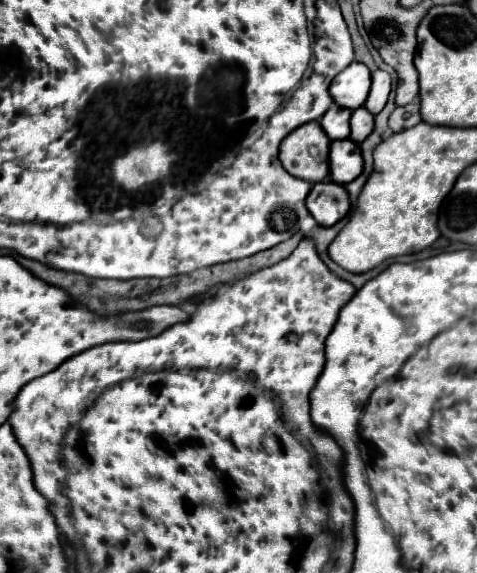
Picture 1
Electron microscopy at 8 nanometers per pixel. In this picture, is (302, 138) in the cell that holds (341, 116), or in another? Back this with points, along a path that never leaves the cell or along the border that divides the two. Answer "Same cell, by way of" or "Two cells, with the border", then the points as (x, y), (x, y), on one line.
Two cells, with the border (318, 121), (320, 123), (320, 126), (323, 128), (323, 131), (325, 131), (325, 133), (328, 135), (328, 138), (332, 139), (332, 141)

